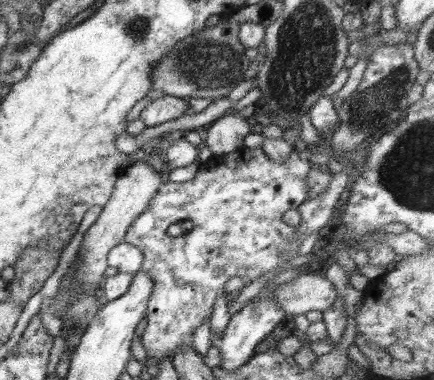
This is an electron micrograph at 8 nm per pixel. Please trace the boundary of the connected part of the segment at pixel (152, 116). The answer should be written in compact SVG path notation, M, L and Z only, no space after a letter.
M163 96L152 100L140 113L140 119L146 127L157 127L167 121L177 119L184 115L186 109L191 106L185 103L183 98Z

